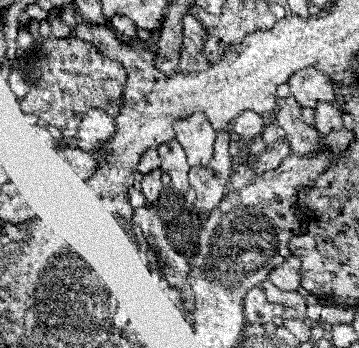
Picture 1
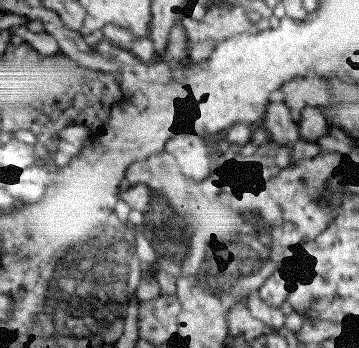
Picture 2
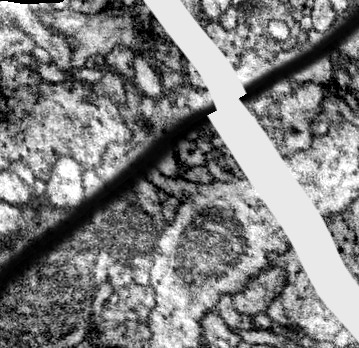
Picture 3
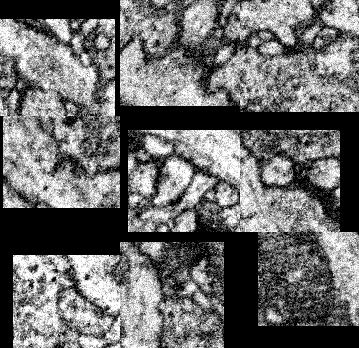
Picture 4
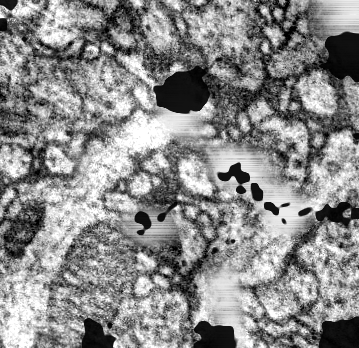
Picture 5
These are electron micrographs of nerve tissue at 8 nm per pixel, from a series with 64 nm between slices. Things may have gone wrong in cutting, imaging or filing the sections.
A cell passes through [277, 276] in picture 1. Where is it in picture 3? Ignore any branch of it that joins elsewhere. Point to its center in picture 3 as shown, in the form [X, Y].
[258, 295]

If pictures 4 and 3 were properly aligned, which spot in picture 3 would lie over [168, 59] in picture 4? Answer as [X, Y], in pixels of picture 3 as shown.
[193, 98]

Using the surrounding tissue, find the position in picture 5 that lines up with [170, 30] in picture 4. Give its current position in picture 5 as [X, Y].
[188, 40]

